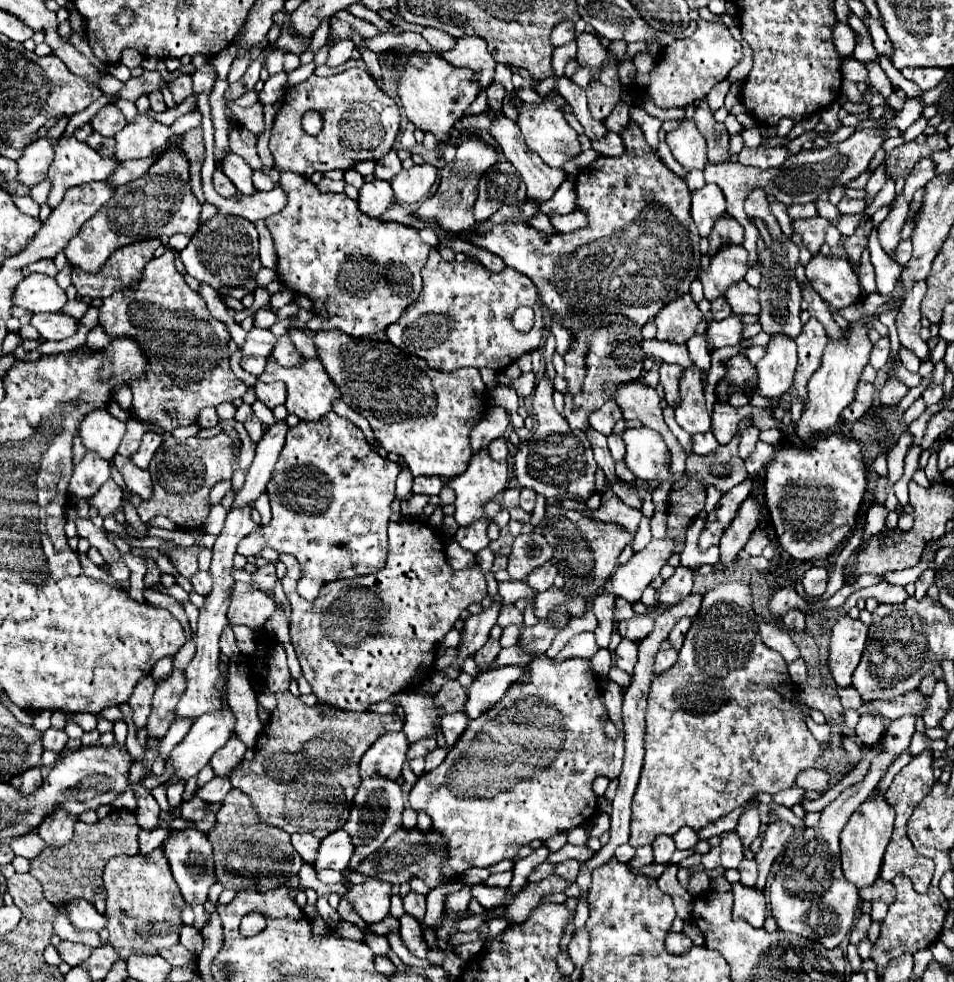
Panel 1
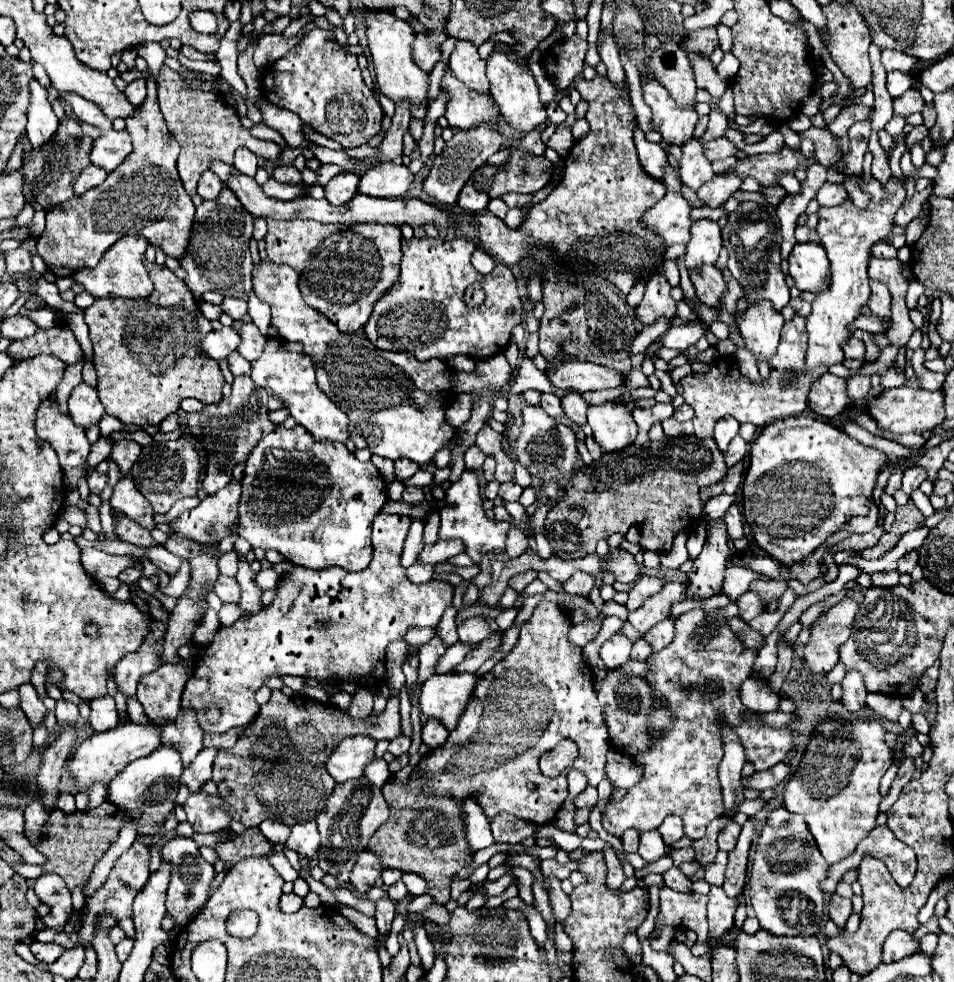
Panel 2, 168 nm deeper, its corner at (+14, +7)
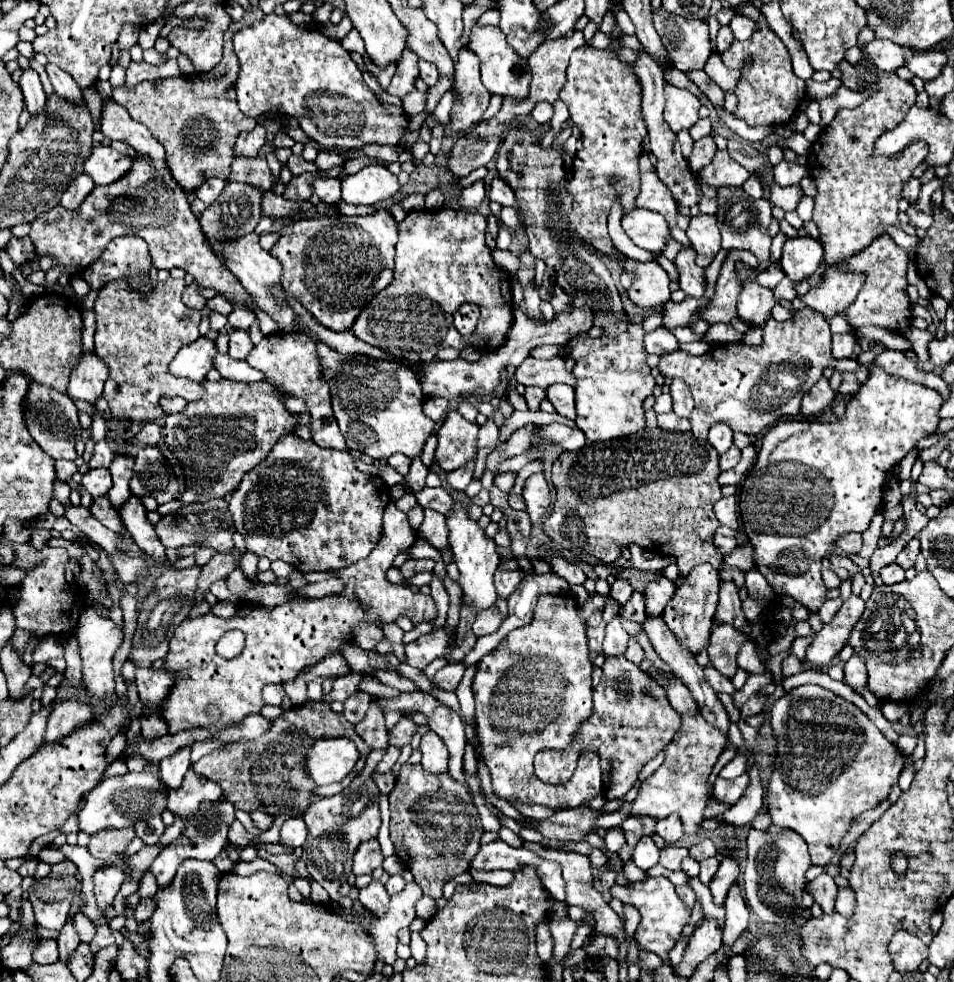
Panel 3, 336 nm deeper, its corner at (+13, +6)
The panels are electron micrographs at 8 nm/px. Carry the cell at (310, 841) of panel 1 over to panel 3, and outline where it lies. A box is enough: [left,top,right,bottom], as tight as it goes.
[251,811,273,831]

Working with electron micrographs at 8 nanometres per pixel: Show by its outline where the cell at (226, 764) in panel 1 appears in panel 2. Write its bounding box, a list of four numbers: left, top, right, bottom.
[180,748,218,794]

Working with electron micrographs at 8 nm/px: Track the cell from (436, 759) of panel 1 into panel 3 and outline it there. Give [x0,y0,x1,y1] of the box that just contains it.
[373,771,395,793]

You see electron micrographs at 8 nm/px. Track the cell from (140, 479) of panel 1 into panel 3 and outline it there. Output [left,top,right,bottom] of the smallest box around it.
[119,495,165,561]

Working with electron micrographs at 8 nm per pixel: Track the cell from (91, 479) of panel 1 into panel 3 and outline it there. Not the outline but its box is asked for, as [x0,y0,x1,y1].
[25,381,81,459]

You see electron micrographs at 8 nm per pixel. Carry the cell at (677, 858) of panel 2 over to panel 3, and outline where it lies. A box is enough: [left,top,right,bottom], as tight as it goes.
[659,847,687,869]

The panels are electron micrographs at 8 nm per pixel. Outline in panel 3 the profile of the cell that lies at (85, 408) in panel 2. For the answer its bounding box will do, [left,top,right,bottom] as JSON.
[67,355,107,403]

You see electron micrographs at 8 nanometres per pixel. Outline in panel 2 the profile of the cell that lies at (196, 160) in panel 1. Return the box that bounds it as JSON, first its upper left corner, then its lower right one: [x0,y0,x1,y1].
[156,66,280,196]

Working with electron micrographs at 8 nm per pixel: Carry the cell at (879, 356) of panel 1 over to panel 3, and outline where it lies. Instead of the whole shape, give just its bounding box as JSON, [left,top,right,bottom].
[833,335,855,357]

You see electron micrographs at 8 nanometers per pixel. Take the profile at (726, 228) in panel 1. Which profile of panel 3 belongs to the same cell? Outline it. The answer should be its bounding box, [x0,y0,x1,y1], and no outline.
[699,151,751,189]

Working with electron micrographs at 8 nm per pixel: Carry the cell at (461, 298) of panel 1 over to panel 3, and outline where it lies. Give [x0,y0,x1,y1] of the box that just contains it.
[353,211,513,363]

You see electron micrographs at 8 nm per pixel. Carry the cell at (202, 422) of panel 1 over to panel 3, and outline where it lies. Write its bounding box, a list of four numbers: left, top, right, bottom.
[133,423,161,445]

